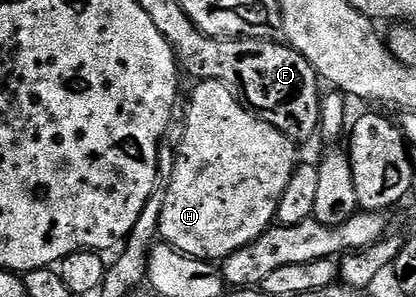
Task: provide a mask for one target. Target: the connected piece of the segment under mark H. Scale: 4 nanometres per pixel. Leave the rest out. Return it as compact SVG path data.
M206 79L195 86L188 103L188 119L183 120L184 136L175 151L173 171L166 179L168 188L162 191L158 235L184 255L222 261L231 251L245 247L267 227L273 226L280 198L286 193L286 185L298 162L297 144L273 123L245 106L225 80Z

